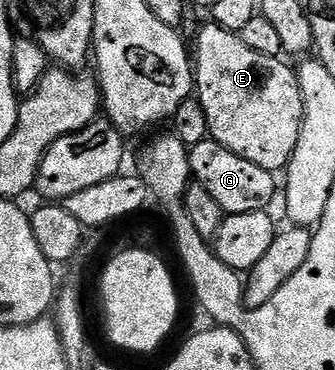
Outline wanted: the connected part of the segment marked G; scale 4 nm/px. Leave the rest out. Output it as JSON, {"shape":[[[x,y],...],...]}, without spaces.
{"shape":[[[209,137],[189,148],[189,152],[193,182],[204,185],[204,189],[226,215],[256,213],[271,206],[269,203],[274,199],[274,190],[280,187],[279,180],[278,183],[274,180],[277,179],[275,172],[260,169],[260,165],[240,157],[240,153],[232,153],[232,149],[224,149],[224,145]]]}

